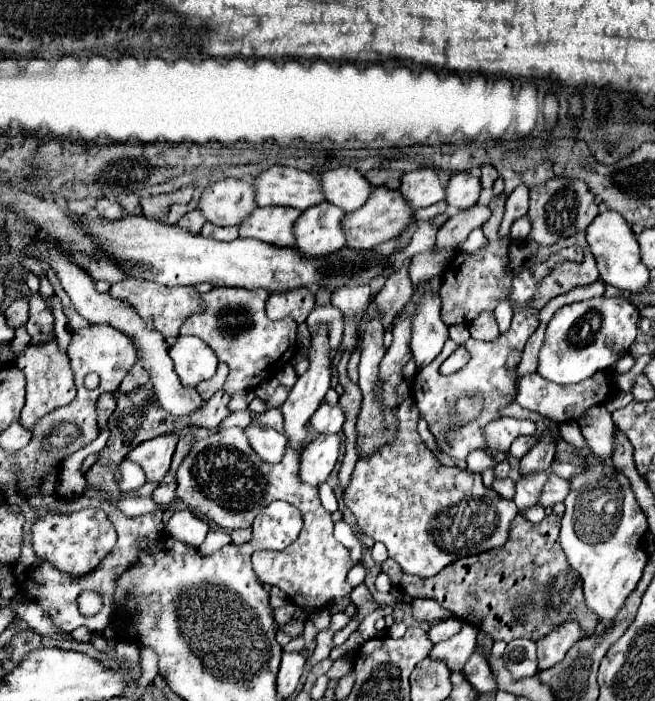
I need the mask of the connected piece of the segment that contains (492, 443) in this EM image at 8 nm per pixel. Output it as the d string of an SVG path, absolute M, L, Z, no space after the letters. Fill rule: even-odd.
M503 417L499 421L491 421L485 425L485 441L487 447L507 453L509 445L519 435L533 435L535 423L529 419L515 419L515 417Z

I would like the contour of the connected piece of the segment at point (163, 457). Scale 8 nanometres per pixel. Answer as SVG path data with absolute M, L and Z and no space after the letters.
M161 435L157 439L149 439L141 445L137 445L127 457L133 463L139 463L147 475L149 481L161 483L161 479L167 475L171 467L171 457L177 445L177 435Z

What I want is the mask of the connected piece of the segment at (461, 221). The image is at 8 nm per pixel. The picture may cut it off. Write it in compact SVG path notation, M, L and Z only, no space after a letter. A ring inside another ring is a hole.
M473 205L469 209L459 211L439 227L435 247L457 249L457 245L465 241L475 227L481 227L485 221L489 221L489 217L491 209L487 205Z

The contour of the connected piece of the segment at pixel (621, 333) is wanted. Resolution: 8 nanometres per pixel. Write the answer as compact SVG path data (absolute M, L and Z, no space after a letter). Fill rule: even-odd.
M593 297L589 301L561 307L547 325L545 341L539 351L537 373L553 383L579 383L611 367L619 357L629 353L637 335L639 311L621 297Z

